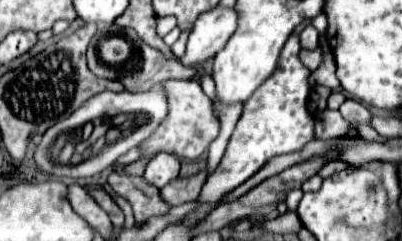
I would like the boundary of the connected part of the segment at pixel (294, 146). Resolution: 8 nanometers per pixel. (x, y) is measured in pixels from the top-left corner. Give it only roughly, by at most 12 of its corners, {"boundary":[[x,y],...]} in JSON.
{"boundary":[[298,34],[244,104],[194,222],[272,156],[314,140]]}

